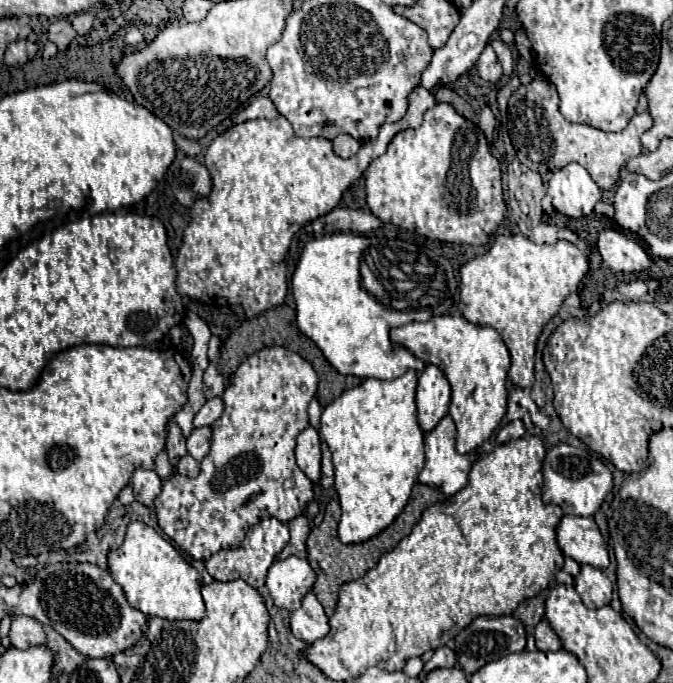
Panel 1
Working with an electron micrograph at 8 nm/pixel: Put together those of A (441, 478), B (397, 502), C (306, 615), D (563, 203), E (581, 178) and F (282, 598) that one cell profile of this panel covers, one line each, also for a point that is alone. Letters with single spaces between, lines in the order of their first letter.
A
B
C
D E
F

